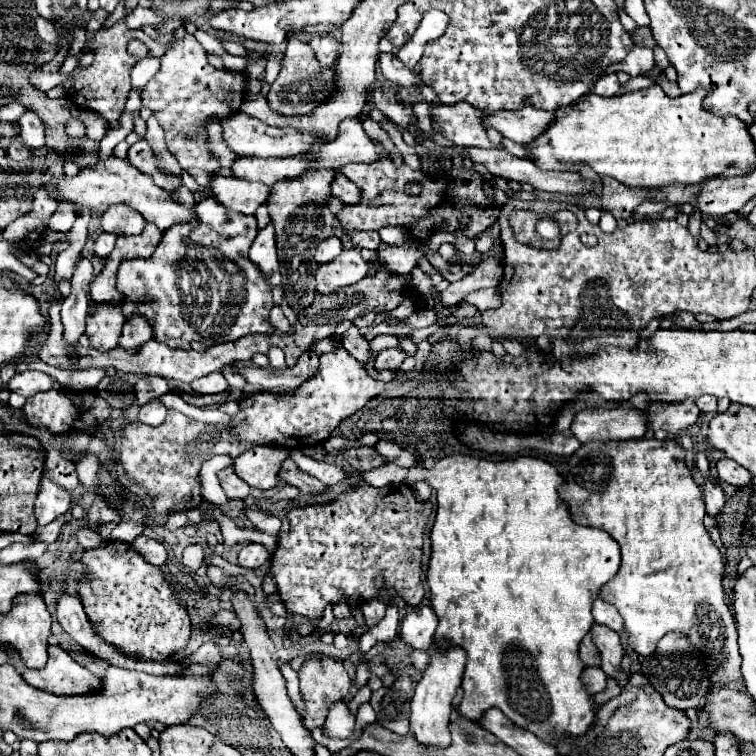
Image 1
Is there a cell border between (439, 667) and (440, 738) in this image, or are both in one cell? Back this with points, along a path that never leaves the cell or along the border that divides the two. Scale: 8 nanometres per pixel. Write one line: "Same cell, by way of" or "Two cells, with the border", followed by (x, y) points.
Same cell, by way of (440, 709)

